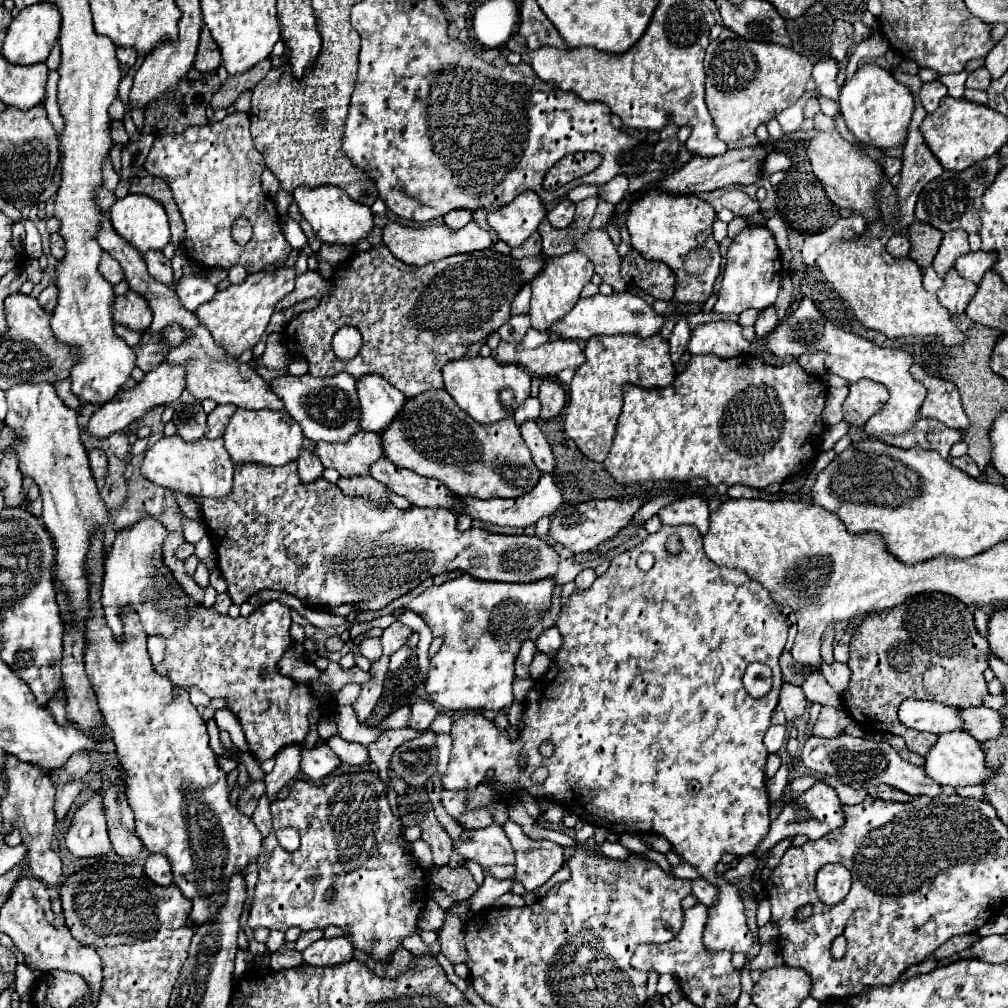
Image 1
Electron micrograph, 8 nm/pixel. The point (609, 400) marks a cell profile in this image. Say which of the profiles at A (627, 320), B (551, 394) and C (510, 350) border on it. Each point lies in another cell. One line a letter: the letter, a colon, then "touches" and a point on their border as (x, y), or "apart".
A: touches (622, 334)
B: touches (567, 400)
C: touches (585, 358)

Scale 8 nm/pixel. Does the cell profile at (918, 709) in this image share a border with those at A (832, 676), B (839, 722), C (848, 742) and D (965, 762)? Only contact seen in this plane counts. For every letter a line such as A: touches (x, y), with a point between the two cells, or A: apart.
A: apart
B: apart
C: apart
D: touches (949, 732)

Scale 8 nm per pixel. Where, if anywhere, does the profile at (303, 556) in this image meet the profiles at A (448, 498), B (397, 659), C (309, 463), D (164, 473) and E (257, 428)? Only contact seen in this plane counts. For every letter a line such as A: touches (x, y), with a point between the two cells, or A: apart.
A: touches (432, 508)
B: apart
C: touches (301, 479)
D: touches (224, 496)
E: touches (265, 464)

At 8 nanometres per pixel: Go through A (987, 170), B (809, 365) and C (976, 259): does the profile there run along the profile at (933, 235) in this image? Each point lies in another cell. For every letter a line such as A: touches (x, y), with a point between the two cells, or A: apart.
A: touches (930, 225)
B: apart
C: apart

